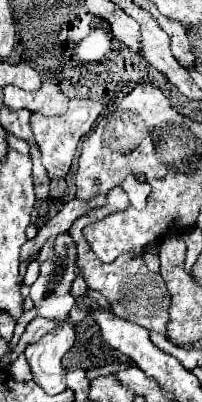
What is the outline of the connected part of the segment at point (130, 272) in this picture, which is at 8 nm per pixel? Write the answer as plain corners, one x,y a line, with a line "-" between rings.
114,187
108,191
108,207
104,211
92,211
92,215
84,215
80,219
76,219
76,223
70,227
70,233
78,245
78,269
80,269
80,275
84,277
88,289
94,289
98,293
102,293
106,297
106,301
110,303
112,307
112,313
120,319
126,319
126,321
132,321
148,331
156,331
156,333
162,333
162,335
168,335
168,321
170,321
170,315
168,315
168,309
170,309
170,293
166,289
166,283
162,279
160,273
152,273
144,259
142,259
142,251
138,253
124,253
120,255
116,261
112,263
102,263
96,259
94,251
88,247
86,239
82,237
82,227
86,227
88,223
96,221
98,215
110,215
110,213
118,213
118,211
124,211
128,209
130,201
128,201
128,195
122,187

